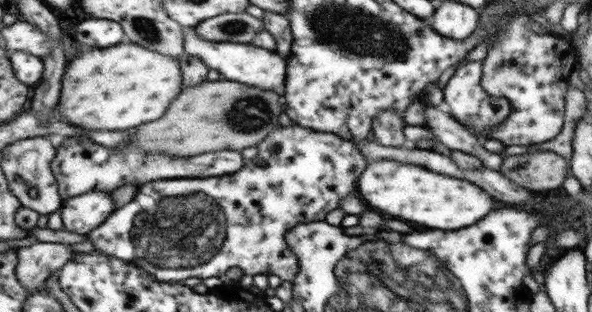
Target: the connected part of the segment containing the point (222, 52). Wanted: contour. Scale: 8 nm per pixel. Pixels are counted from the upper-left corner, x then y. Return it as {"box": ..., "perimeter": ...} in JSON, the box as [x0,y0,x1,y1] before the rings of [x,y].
{"box":[185,27,288,92],"perimeter":[[[196,27],[186,28],[185,49],[189,49],[189,55],[193,53],[193,55],[199,55],[201,59],[204,59],[207,67],[216,69],[222,79],[260,87],[265,91],[285,92],[288,62],[276,52],[267,51],[267,49],[252,44],[209,42],[200,36]]]}

